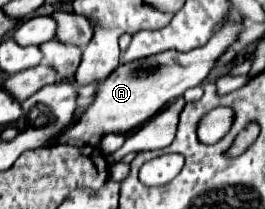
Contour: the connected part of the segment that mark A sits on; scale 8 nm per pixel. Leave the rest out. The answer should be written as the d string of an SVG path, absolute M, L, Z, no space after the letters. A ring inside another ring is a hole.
M232 21L228 25L222 25L220 31L212 35L212 39L198 49L192 49L188 53L180 51L164 51L146 59L130 61L118 65L104 81L98 83L96 99L90 107L84 109L84 113L76 119L74 125L70 125L62 135L54 137L54 145L98 145L100 139L108 133L124 135L138 125L146 123L150 117L154 117L166 103L180 97L186 89L198 87L214 67L220 53L224 53L242 31L242 25L238 21Z

